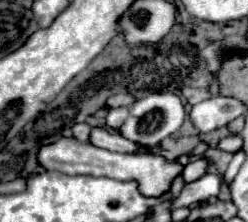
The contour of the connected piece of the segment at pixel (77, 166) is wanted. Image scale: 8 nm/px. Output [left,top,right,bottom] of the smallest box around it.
[37,137,183,197]

